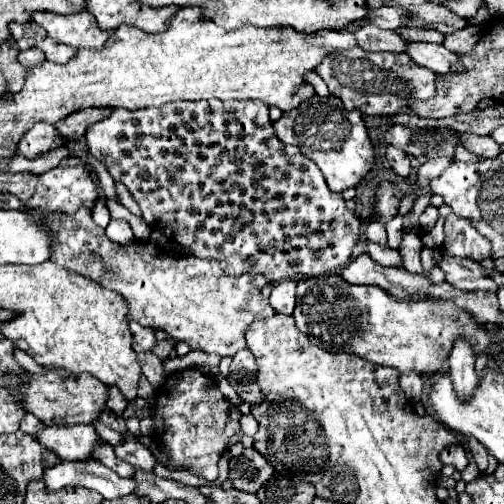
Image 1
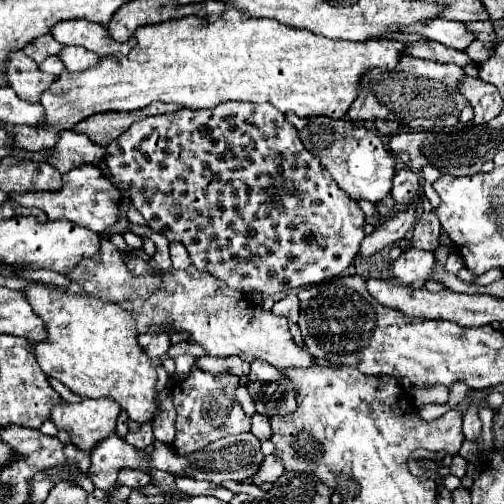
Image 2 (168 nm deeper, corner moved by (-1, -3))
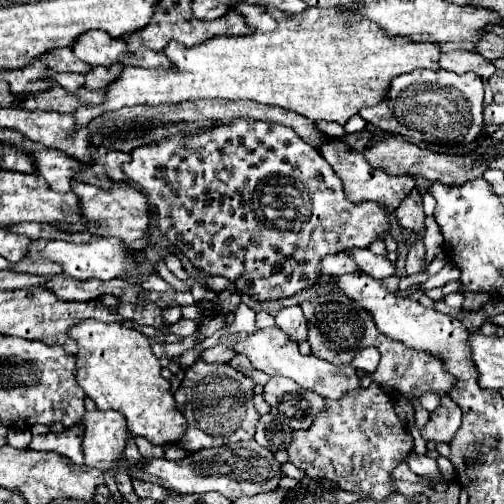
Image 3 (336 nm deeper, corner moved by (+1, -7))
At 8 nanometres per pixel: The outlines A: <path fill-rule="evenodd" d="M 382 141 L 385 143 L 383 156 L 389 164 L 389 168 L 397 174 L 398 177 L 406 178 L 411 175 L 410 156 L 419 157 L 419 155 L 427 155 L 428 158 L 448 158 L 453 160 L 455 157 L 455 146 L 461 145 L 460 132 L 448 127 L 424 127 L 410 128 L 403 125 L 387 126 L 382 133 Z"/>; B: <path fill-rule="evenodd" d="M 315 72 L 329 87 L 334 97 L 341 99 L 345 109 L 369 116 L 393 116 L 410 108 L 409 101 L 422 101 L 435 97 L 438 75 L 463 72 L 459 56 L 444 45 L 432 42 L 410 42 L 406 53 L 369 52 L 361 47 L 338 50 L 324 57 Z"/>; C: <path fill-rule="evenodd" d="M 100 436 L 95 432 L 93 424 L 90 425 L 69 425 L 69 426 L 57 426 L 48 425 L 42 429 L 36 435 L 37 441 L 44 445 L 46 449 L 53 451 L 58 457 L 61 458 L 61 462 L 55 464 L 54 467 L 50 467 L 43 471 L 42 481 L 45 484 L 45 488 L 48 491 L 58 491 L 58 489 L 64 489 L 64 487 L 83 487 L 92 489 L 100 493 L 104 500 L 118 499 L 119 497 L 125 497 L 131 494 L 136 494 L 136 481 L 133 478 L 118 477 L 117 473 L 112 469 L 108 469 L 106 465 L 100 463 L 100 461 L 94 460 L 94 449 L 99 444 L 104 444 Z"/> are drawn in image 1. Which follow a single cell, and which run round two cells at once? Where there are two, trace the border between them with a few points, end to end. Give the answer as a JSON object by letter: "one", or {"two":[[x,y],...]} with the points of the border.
{"A":{"two":[[385,145],[391,144],[396,146],[407,156]]},"B":{"two":[[405,54],[418,64],[438,74]]},"C":{"two":[[62,460],[78,460],[93,460]]}}

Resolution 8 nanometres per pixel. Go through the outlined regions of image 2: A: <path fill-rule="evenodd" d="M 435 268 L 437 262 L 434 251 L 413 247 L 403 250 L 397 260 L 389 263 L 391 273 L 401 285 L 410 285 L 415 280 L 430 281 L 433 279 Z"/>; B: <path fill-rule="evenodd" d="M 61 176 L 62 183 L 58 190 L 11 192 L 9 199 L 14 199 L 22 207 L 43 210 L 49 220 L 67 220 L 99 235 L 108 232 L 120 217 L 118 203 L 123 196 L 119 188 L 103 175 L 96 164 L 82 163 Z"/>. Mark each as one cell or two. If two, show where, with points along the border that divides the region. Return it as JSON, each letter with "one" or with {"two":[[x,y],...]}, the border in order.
{"A":"one","B":"one"}

